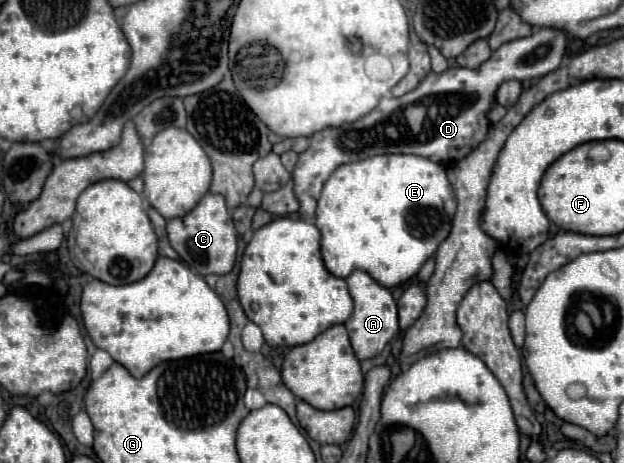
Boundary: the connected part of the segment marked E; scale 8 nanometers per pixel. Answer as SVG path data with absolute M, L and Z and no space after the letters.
M376 155L340 165L324 183L316 209L324 265L342 279L362 269L382 287L398 287L412 279L448 237L454 211L456 197L446 169L426 157Z

